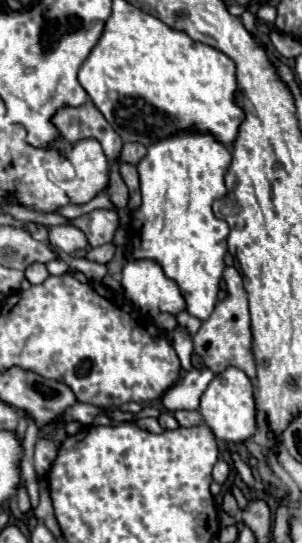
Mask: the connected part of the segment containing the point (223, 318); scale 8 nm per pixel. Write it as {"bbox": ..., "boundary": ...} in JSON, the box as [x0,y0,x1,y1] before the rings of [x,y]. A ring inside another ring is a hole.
{"bbox":[194,267,256,381],"boundary":[[[234,267],[224,269],[224,281],[228,295],[224,301],[220,301],[200,327],[200,331],[194,335],[194,351],[204,359],[206,367],[214,373],[222,373],[228,367],[236,367],[248,375],[250,381],[256,379],[256,363],[252,353],[252,333],[250,333],[250,313],[248,313],[248,295],[242,287],[242,277]]]}

